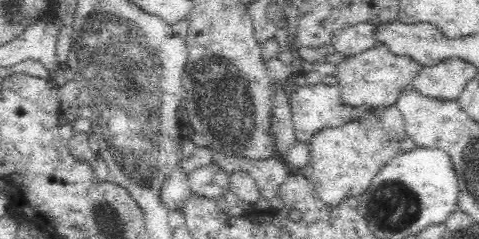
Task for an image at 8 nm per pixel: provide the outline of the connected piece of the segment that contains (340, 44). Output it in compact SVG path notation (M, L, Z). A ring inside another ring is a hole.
M359 22L338 30L332 38L332 46L346 57L369 50L379 44L378 26L377 22Z

